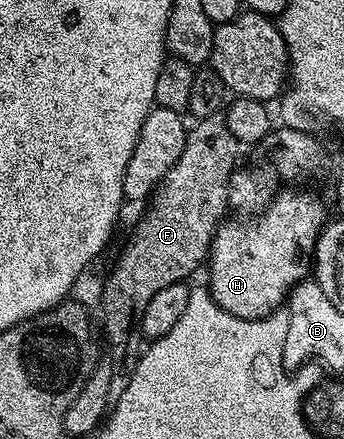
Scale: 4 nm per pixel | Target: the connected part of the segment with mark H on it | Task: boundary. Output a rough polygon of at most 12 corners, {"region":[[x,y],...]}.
{"region":[[310,192],[219,224],[210,296],[263,320],[311,275],[328,223]]}

